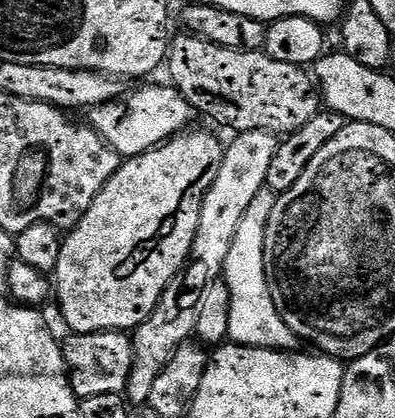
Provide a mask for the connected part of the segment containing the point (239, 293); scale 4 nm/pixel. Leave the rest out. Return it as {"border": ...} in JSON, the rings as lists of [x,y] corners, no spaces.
{"border":[[[267,190],[258,194],[246,214],[242,214],[242,223],[238,234],[230,242],[230,254],[226,254],[222,279],[230,290],[230,330],[228,340],[234,344],[251,348],[275,348],[277,352],[290,352],[297,347],[298,338],[290,326],[278,314],[274,298],[270,298],[270,286],[266,278],[264,247],[266,246],[266,226],[270,222],[270,210],[274,210],[277,193]]]}

